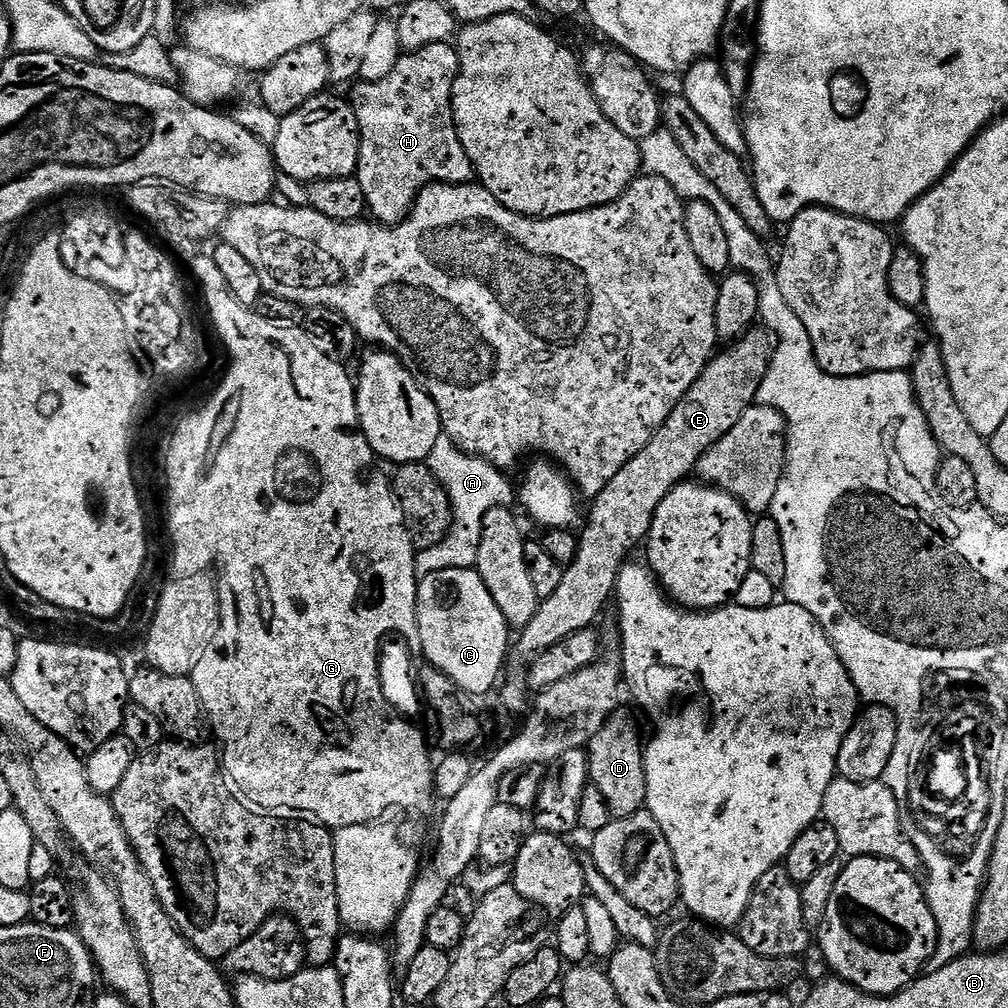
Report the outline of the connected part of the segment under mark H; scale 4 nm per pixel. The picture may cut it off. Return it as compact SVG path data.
M445 42L401 55L386 78L378 82L365 80L355 85L357 88L350 95L360 127L360 157L355 177L362 186L362 194L366 194L368 212L373 221L389 226L401 224L412 211L420 191L428 184L467 184L473 179L472 163L466 150L462 150L452 117L452 91L459 72L459 51Z

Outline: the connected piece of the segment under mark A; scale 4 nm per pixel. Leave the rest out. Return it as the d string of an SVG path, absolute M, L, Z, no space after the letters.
M443 432L434 444L426 461L428 468L447 490L452 506L452 524L447 534L430 548L421 549L416 556L417 579L424 579L438 570L468 569L476 565L478 548L481 545L482 522L494 508L513 507L516 502L516 488L505 477L501 469L480 456L461 450Z

